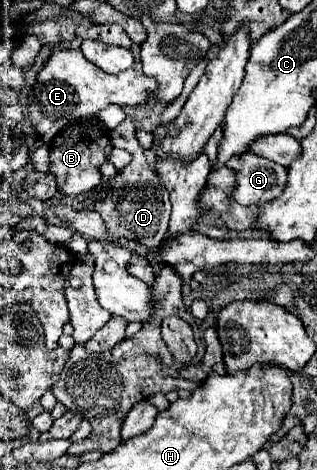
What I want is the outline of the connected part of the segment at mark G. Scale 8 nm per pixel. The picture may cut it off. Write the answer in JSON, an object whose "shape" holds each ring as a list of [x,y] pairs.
{"shape":[[[255,153],[233,157],[227,163],[237,171],[233,201],[245,207],[259,207],[279,197],[287,185],[287,169]]]}

